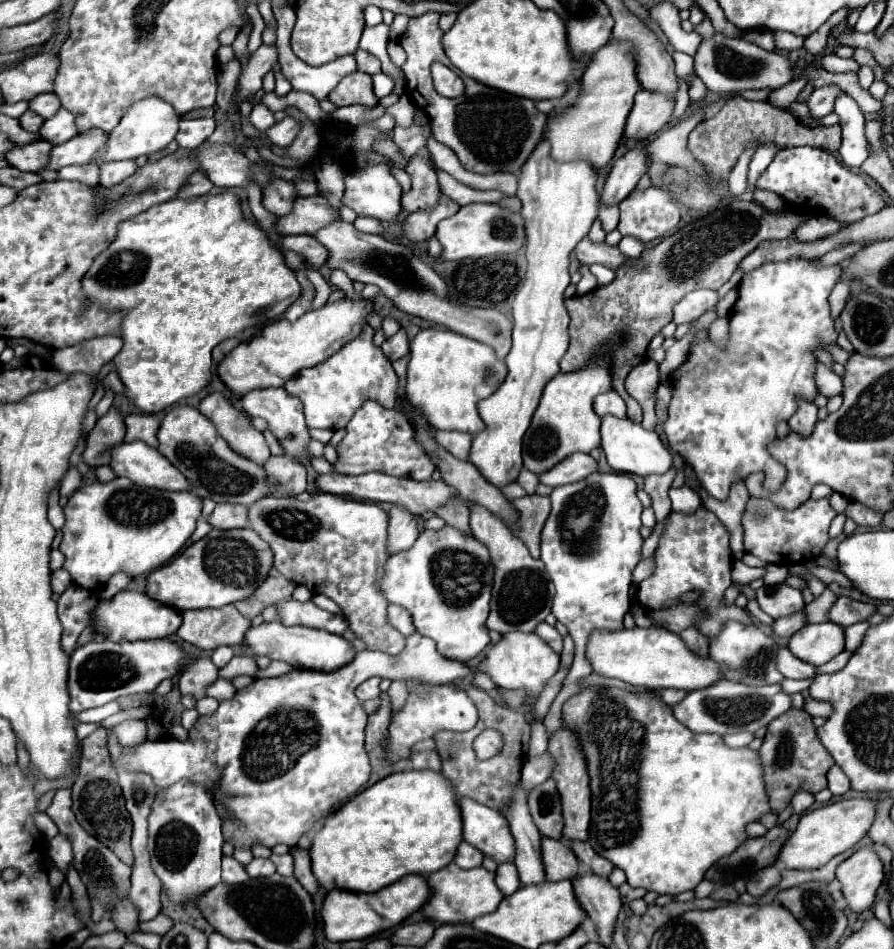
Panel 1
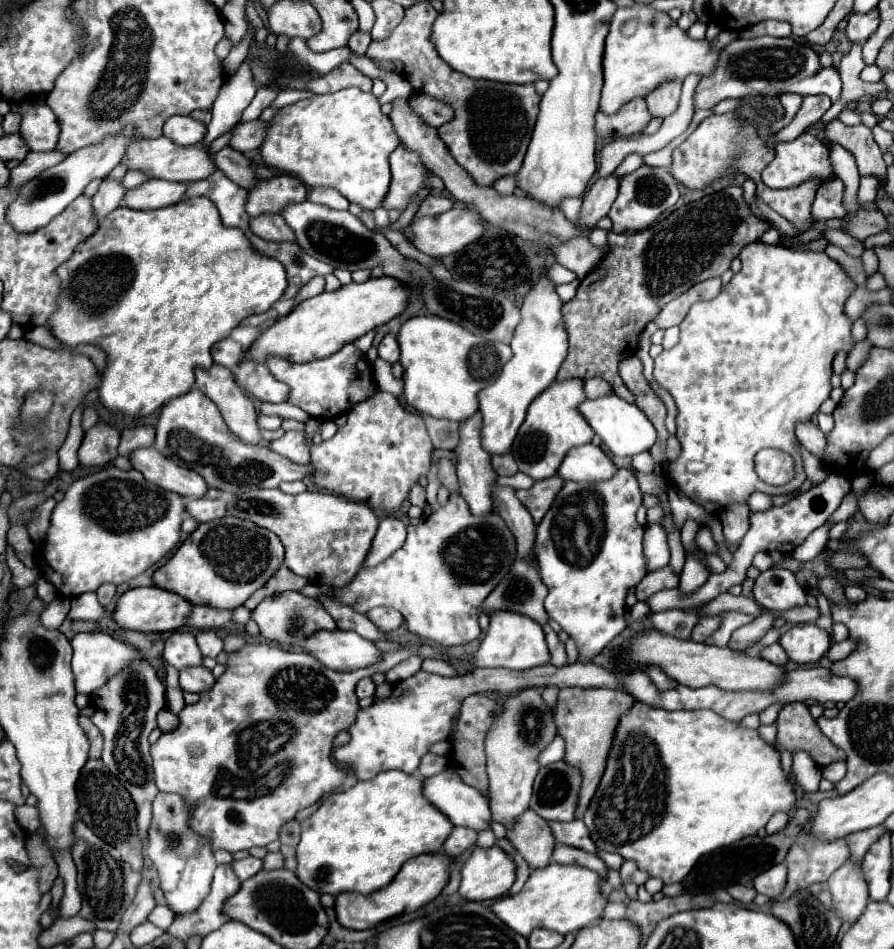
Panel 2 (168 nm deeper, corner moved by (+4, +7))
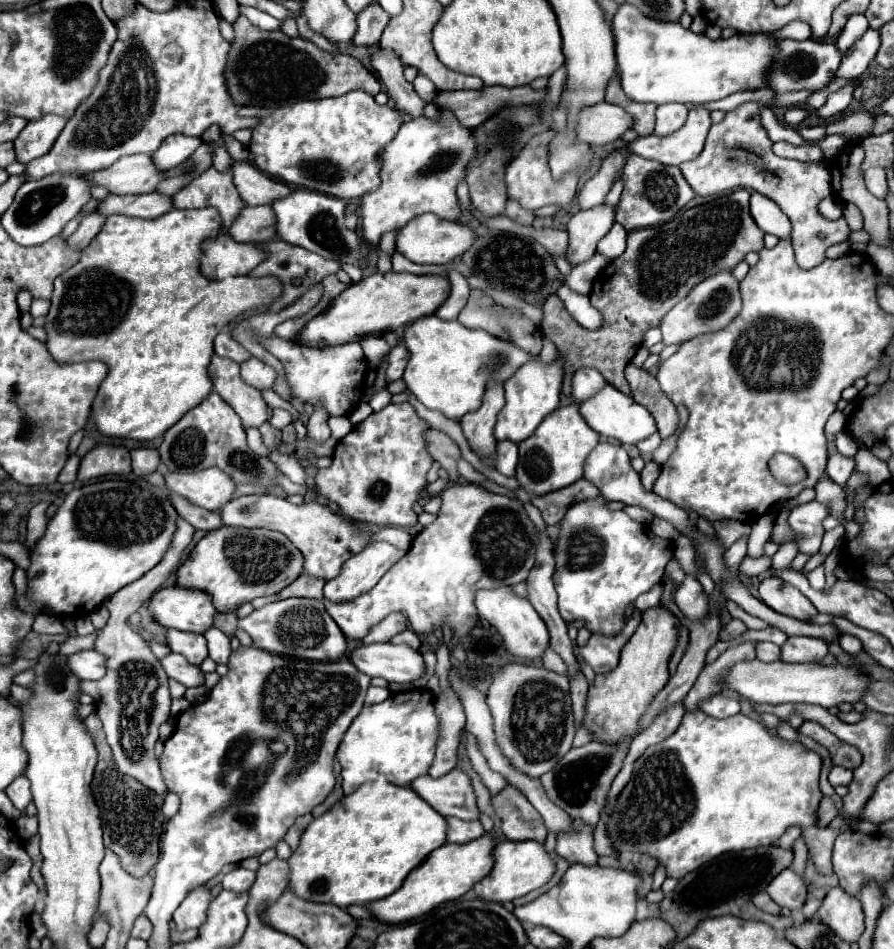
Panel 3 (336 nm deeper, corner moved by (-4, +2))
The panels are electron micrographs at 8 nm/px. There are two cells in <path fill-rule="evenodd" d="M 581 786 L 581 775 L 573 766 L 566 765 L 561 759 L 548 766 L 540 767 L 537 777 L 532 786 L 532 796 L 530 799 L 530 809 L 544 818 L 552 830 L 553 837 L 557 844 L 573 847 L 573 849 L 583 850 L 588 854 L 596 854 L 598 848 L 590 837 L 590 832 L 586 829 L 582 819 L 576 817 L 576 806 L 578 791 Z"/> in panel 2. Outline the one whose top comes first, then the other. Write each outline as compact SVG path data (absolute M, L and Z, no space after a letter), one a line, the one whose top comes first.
M563 759L540 767L532 786L530 809L548 823L576 819L580 786L580 773Z
M573 819L569 822L549 822L553 837L557 844L583 850L588 854L596 854L598 848L590 837L582 819Z

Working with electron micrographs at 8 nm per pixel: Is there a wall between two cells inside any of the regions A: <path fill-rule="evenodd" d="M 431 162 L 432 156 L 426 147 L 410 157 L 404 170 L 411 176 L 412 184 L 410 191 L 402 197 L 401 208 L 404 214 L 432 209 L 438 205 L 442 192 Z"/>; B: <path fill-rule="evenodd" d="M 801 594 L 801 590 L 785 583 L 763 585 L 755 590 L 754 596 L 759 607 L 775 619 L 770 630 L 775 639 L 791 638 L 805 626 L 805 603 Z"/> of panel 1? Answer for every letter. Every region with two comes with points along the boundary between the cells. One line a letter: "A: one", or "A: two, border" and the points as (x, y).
A: one
B: two, border (803, 611), (800, 610), (775, 619)

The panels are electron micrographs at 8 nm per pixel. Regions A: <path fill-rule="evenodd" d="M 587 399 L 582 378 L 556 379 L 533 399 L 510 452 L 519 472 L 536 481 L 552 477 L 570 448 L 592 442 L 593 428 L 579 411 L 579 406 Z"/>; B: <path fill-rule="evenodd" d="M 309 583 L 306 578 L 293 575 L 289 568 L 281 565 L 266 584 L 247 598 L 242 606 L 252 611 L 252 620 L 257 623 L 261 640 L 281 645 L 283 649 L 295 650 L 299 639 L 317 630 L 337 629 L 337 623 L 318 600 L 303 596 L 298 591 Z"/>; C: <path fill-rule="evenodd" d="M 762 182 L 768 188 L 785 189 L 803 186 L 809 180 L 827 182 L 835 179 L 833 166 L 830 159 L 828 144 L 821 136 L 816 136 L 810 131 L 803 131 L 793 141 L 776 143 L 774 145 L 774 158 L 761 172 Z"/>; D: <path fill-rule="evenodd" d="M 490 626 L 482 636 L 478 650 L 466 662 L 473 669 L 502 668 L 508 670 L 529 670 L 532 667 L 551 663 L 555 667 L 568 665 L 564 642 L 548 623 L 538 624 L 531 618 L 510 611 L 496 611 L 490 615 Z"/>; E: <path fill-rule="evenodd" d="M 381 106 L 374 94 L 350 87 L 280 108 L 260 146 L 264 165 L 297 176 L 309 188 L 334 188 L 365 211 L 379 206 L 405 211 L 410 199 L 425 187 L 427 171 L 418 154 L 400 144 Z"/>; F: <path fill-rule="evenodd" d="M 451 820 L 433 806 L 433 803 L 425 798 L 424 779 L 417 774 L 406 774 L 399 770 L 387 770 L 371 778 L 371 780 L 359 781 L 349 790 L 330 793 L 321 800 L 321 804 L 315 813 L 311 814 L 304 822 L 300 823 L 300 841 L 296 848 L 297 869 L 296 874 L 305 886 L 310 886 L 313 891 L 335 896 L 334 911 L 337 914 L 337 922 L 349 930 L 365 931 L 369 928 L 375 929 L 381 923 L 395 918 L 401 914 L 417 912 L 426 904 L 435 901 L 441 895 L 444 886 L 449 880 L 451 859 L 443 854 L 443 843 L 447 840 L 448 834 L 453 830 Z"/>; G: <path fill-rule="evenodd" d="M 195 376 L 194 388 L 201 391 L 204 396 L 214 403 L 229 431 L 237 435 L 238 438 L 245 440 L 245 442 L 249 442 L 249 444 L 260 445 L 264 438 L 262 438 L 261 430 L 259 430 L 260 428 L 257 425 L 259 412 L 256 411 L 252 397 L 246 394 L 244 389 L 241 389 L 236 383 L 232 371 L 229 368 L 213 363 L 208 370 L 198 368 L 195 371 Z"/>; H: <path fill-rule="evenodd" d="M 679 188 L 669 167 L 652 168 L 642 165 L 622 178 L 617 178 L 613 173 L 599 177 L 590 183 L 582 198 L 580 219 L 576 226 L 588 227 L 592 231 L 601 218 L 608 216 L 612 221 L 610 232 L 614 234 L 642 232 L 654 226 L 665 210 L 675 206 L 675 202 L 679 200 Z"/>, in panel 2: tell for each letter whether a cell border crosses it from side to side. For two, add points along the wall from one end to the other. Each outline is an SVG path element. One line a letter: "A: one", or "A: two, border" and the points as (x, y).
A: one
B: two, border (297, 591), (285, 590), (272, 593), (266, 596), (252, 611)
C: one
D: two, border (542, 625), (541, 628), (549, 652), (550, 662)
E: two, border (399, 142), (388, 156), (391, 178), (388, 191), (381, 203), (382, 205)
F: two, border (442, 853), (422, 853), (411, 857), (385, 885), (369, 893), (340, 891), (334, 895)
G: one
H: two, border (620, 178), (618, 193), (608, 215)

